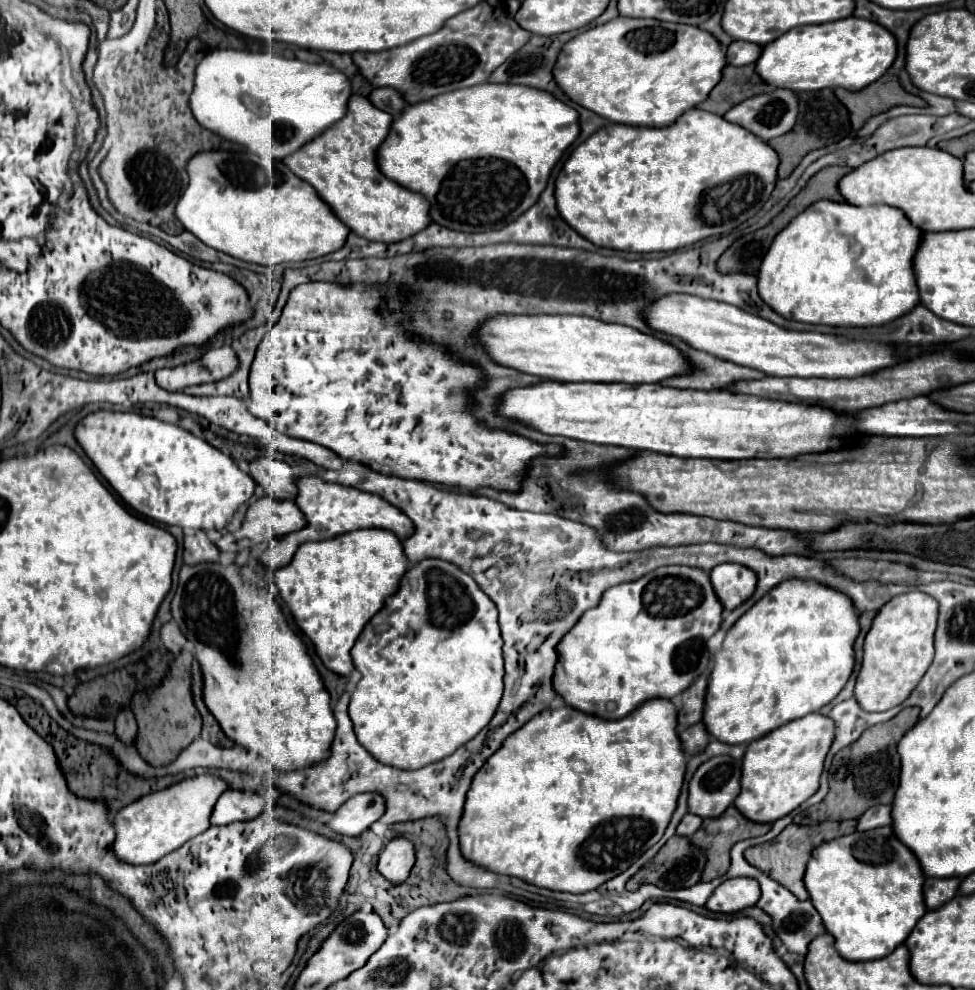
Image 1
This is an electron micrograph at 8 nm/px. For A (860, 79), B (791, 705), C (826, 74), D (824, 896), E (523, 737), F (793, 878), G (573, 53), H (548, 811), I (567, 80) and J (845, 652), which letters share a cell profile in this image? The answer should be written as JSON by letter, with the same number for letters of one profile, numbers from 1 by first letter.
{"A":1,"B":2,"C":1,"D":3,"E":4,"F":5,"G":6,"H":4,"I":6,"J":2}

